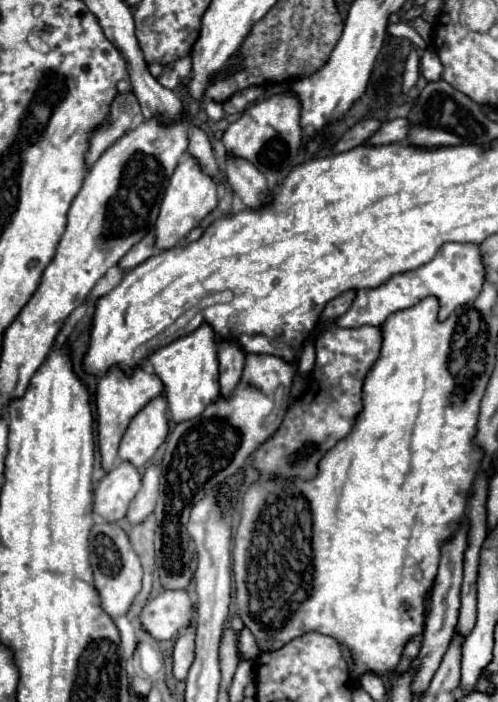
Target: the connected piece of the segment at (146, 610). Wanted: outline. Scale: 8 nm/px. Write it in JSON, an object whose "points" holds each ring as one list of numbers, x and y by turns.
{"points":[[163,590,143,606,139,620,155,640,171,640,193,620,193,598,185,590]]}

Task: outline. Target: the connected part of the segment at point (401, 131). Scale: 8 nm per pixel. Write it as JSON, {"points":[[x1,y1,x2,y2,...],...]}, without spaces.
{"points":[[395,118,395,120,389,120,389,122,383,122,381,130,375,132,369,140,369,144,393,144,393,142,403,142,407,140,407,118]]}

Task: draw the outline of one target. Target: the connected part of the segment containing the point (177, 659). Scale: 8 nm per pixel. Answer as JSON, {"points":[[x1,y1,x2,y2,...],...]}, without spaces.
{"points":[[191,622,191,626,187,626,187,630,183,630,175,642,173,674,177,680,187,678,193,660,195,660,195,622]]}

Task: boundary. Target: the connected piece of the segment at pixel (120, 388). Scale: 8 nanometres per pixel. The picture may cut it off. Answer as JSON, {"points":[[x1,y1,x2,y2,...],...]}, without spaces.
{"points":[[113,368,109,370,107,374,103,374,99,378,99,384,97,384,97,394,95,394,95,408,97,408,97,428,99,428,99,436,97,436,97,444,99,444,99,452,101,452,101,466,105,472,111,470,111,464,115,464,115,458,117,458,117,448,119,448,119,442,121,442,121,436,123,432,127,430,131,418,155,396,159,396,163,392,163,382,143,370,143,368,137,368,133,372,133,376,125,376,119,368]]}

